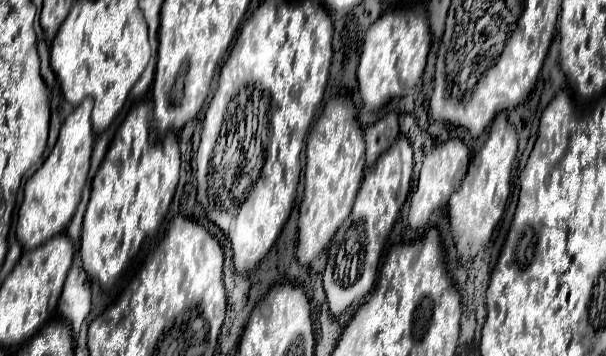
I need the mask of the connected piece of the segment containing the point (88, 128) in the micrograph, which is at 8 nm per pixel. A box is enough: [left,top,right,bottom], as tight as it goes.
[16,99,94,249]

